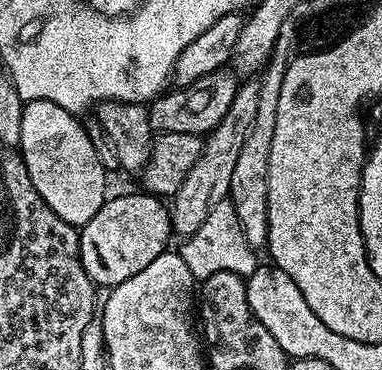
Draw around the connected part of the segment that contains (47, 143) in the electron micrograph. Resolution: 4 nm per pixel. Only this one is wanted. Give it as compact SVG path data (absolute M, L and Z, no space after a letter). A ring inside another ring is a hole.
M42 99L32 103L24 102L21 113L21 141L17 150L23 157L23 164L33 181L33 189L37 189L41 201L45 201L45 205L49 205L49 209L53 209L53 213L57 213L61 221L82 229L109 198L107 192L109 173L101 165L99 154L95 152L95 146L86 126L79 122L81 122L80 116L61 109L61 105L53 105L53 101Z

